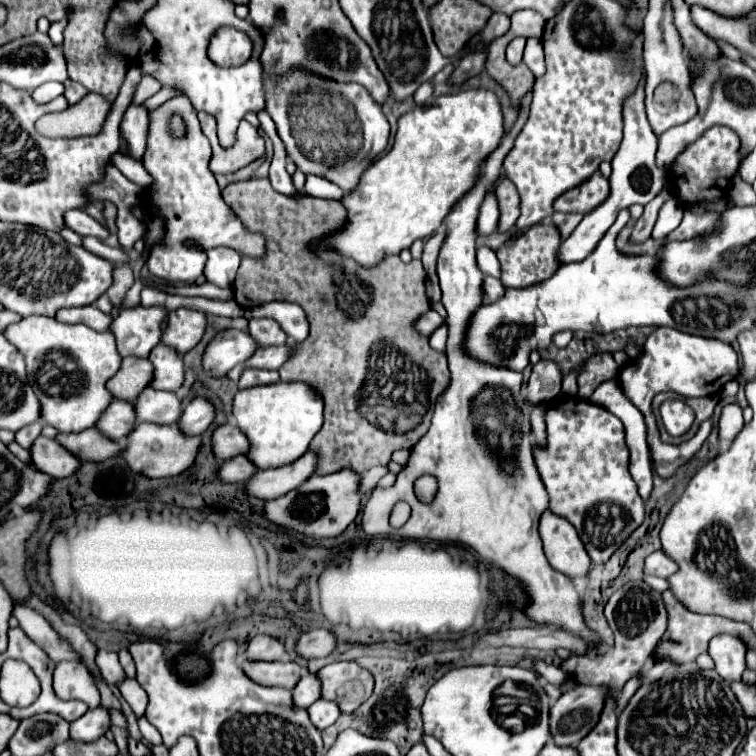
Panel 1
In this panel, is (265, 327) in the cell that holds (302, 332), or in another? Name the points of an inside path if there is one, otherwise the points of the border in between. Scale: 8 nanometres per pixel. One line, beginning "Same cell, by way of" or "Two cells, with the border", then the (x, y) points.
Two cells, with the border (248, 319), (263, 317), (273, 318), (279, 324), (279, 327), (282, 328), (282, 330), (284, 330), (284, 332), (289, 336), (290, 342)

